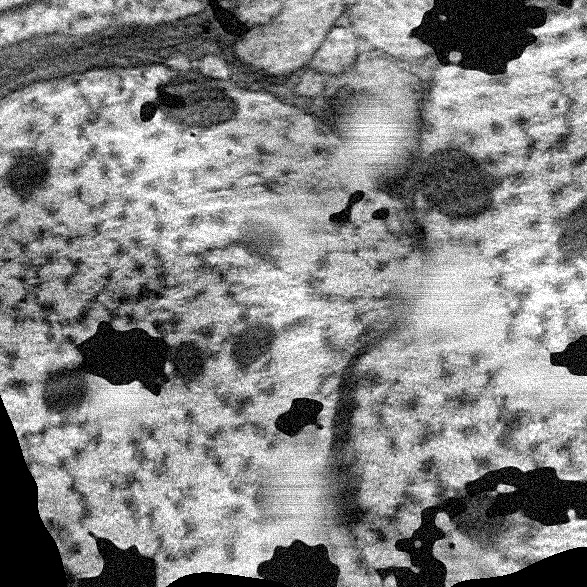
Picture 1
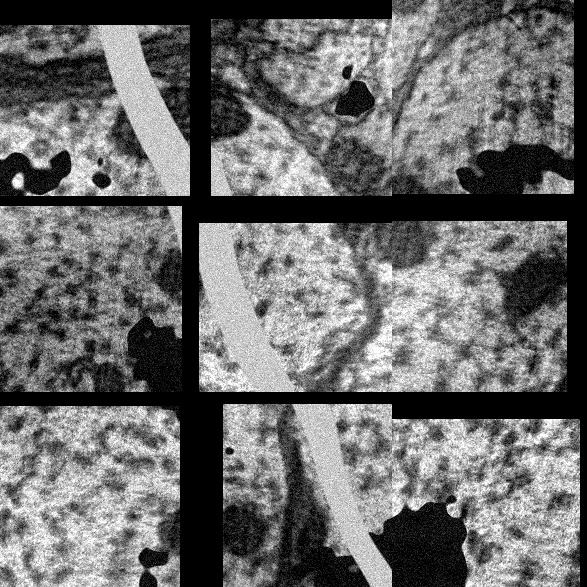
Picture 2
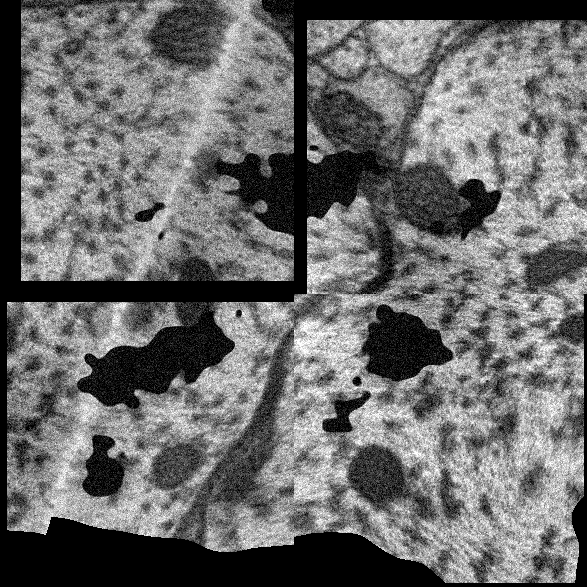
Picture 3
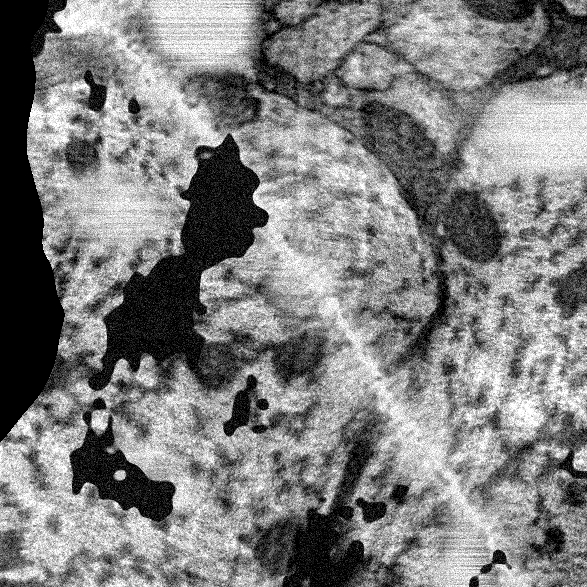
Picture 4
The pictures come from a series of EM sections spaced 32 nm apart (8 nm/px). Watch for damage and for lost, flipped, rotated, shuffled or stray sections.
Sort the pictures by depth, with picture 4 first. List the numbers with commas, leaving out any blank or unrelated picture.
4, 1, 3, 2

